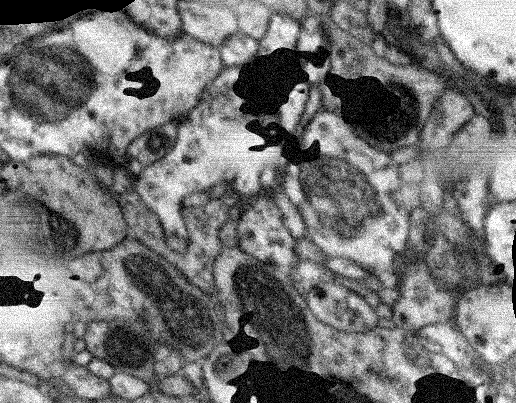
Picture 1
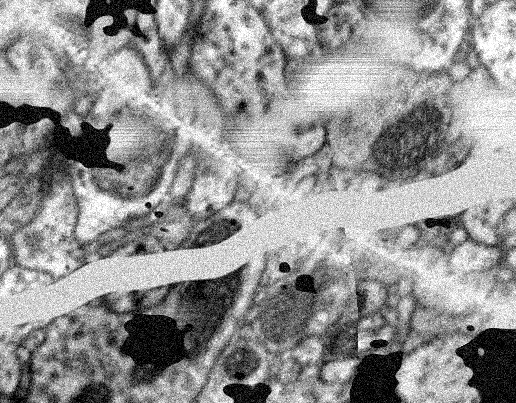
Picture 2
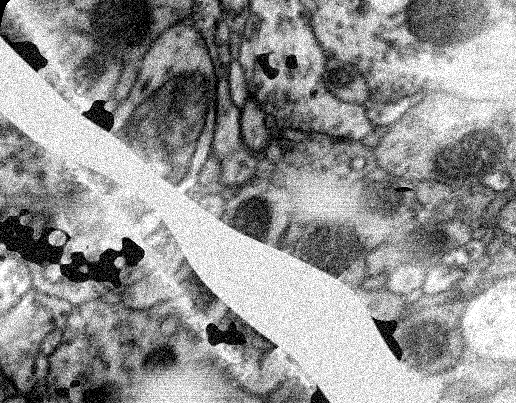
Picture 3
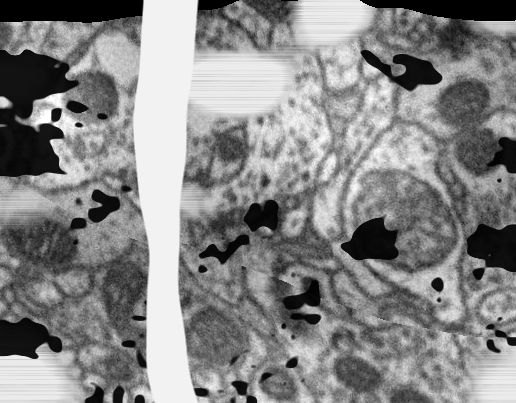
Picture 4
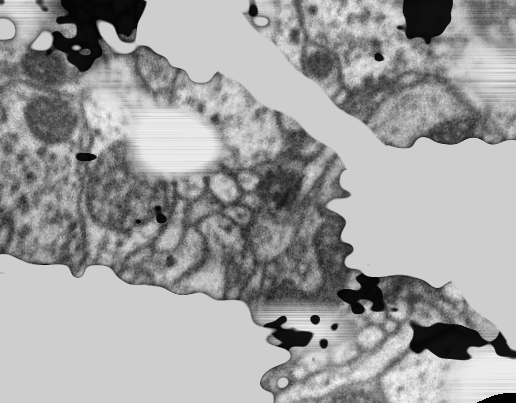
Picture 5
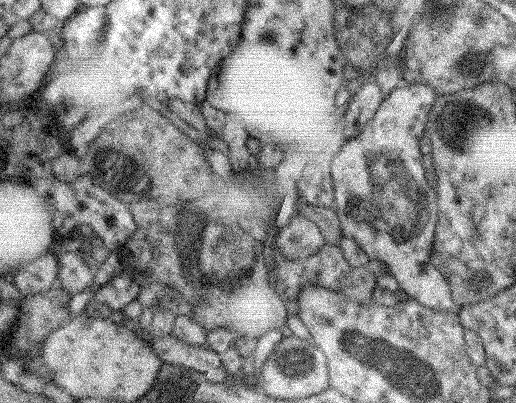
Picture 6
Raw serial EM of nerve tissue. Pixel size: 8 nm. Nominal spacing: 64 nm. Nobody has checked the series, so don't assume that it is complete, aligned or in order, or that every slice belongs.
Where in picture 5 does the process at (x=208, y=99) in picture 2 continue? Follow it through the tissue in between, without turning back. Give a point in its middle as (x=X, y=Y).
(x=223, y=188)

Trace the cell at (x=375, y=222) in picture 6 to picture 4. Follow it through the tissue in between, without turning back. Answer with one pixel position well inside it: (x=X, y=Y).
(x=397, y=206)

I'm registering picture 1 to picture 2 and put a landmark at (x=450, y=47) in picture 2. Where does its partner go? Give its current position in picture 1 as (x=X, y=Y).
(x=4, y=140)

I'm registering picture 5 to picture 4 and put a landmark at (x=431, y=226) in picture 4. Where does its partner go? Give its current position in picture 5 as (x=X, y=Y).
(x=103, y=188)

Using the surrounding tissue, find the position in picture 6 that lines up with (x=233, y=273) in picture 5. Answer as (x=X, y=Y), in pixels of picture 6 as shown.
(x=285, y=282)

